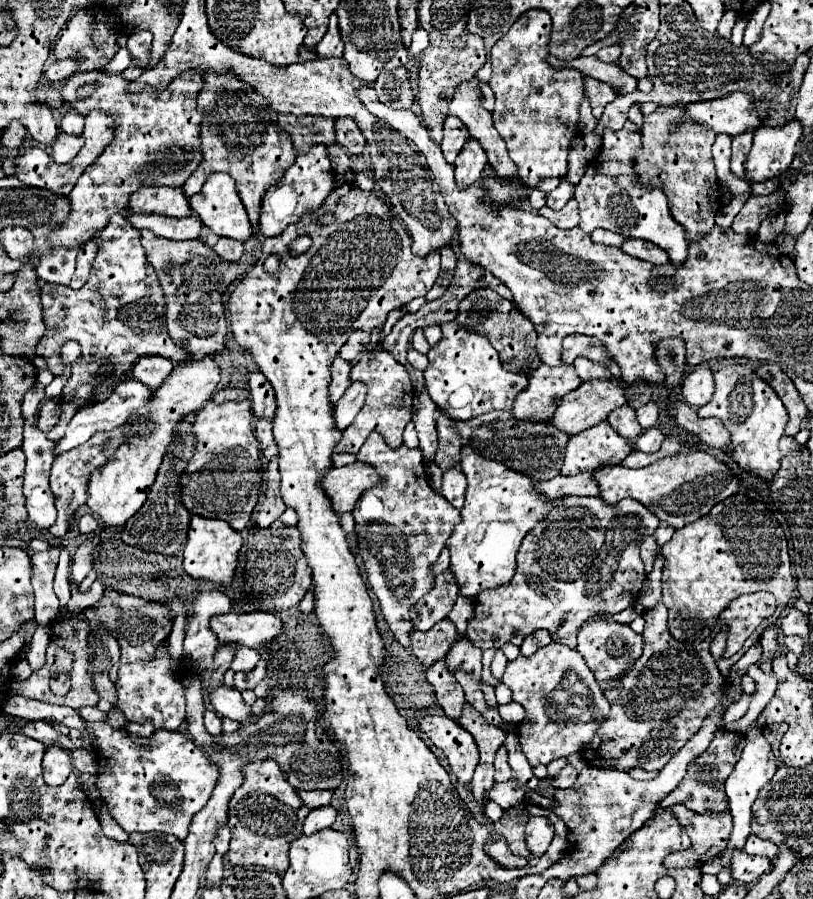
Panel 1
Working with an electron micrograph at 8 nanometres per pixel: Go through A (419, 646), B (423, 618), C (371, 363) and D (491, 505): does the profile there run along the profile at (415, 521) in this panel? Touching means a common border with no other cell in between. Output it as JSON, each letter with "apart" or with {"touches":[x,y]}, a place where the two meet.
{"A":{"touches":[409,637]},"B":{"touches":[416,603]},"C":{"touches":[382,439]},"D":{"touches":[453,528]}}

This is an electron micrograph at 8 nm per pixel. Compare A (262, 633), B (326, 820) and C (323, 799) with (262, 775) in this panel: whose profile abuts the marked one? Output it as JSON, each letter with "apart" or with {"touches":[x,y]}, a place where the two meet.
{"A":"apart","B":{"touches":[304,820]},"C":{"touches":[302,800]}}

